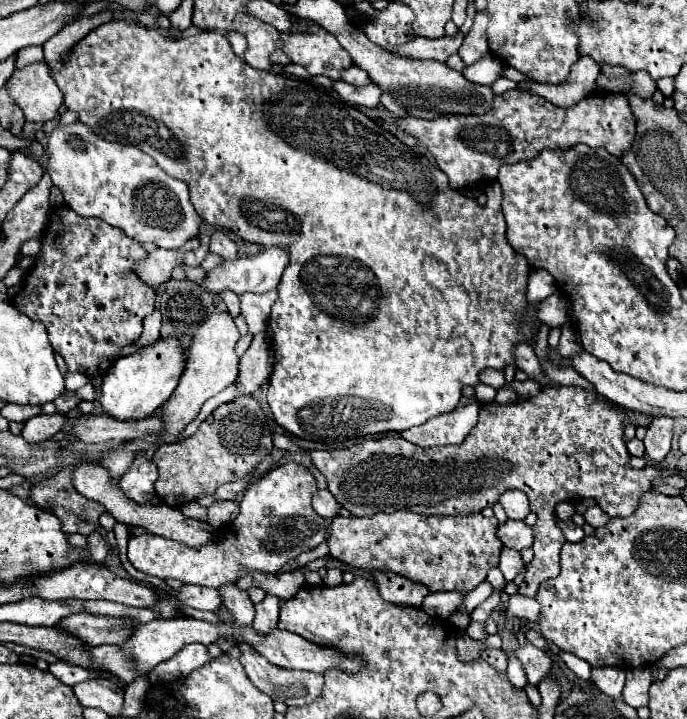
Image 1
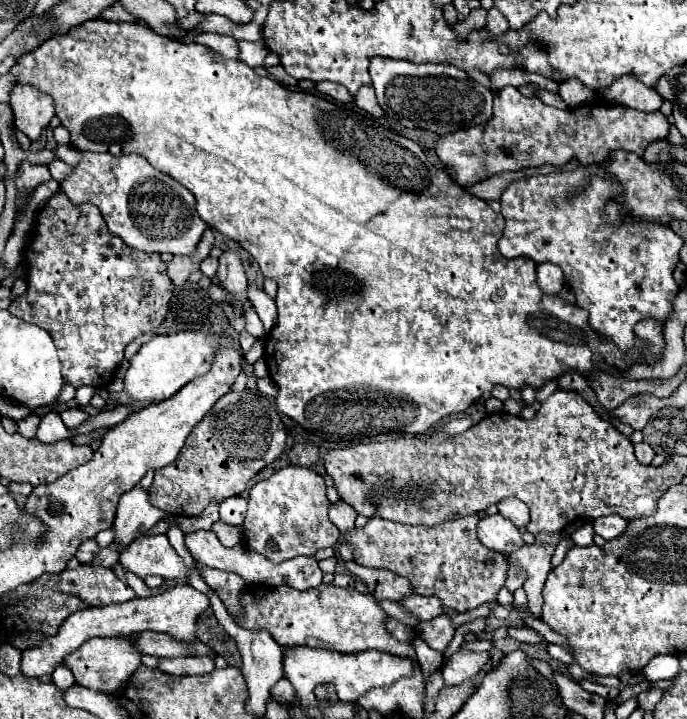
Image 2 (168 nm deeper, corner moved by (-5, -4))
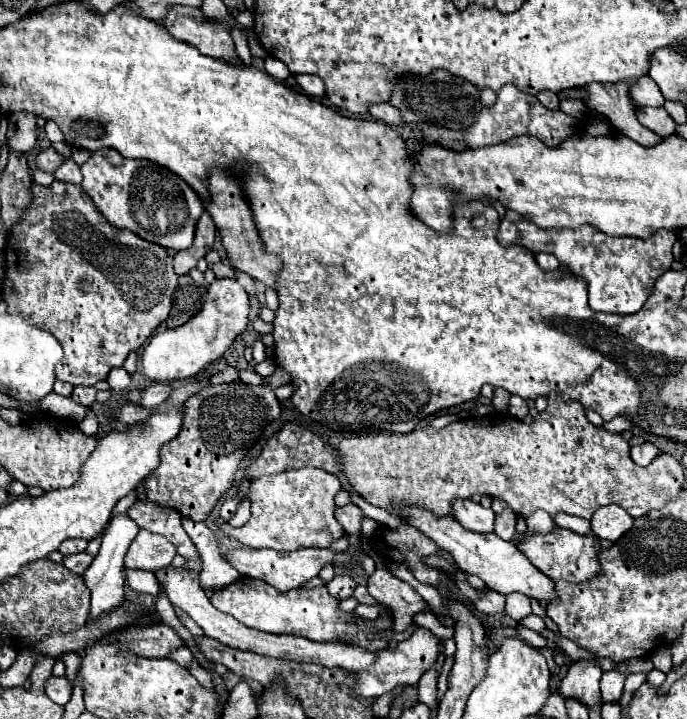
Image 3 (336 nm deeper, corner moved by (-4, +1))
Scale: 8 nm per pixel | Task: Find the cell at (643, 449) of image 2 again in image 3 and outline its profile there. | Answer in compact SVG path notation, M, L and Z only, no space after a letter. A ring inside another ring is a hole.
M651 443L631 447L631 459L641 467L647 467L657 455L659 455L659 449L655 445L651 445Z

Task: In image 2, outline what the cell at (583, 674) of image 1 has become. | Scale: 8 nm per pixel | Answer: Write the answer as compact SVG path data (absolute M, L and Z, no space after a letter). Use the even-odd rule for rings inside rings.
M548 644L548 654L560 662L564 662L566 666L574 662L574 658L570 656L570 652L564 648L564 646L558 646L558 644Z

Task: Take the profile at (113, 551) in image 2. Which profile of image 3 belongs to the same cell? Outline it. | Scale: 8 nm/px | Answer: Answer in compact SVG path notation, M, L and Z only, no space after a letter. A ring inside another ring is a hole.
M77 553L77 555L69 555L69 557L63 557L63 565L67 569L71 569L73 573L85 573L85 569L91 565L93 557L87 555L87 553Z

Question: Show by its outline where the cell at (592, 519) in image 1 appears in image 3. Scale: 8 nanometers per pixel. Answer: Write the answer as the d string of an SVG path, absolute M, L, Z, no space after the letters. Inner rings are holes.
M619 505L601 507L591 517L591 531L599 539L607 539L611 543L615 543L631 527L633 527L633 517L625 509L621 509Z

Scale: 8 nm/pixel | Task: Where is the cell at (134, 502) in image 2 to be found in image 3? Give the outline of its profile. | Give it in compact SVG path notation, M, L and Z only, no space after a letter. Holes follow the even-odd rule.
M125 513L119 517L113 517L109 521L109 527L103 535L99 553L93 559L93 563L87 567L87 571L83 573L83 581L85 581L87 589L91 591L91 609L89 609L87 619L99 619L99 615L107 615L107 611L111 611L111 607L119 607L119 603L123 603L123 587L125 587L123 557L137 533L139 533L139 527Z

